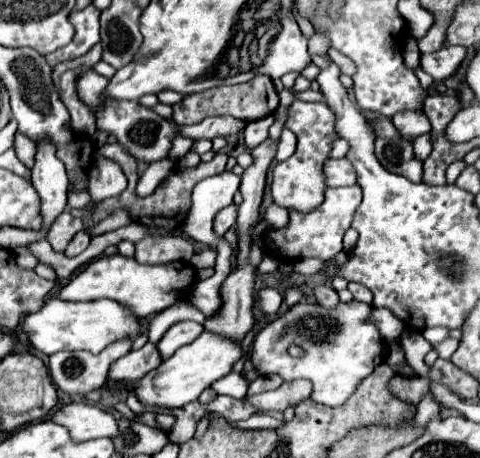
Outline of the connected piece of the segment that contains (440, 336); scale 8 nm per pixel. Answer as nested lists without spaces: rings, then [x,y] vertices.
[[[436,326],[436,328],[428,328],[426,332],[422,332],[422,336],[424,336],[432,346],[434,346],[434,344],[442,342],[442,340],[448,336],[448,330],[442,328],[442,326]]]

